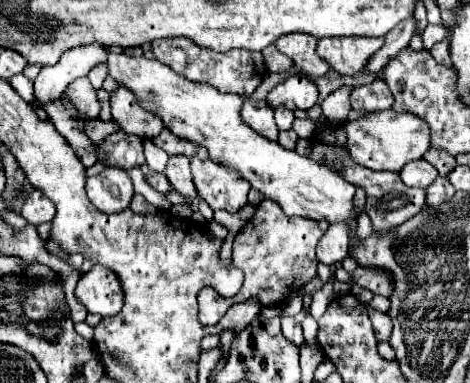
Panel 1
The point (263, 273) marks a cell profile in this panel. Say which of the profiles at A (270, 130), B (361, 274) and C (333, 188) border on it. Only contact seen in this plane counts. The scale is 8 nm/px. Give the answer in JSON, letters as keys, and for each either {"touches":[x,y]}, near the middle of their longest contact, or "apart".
{"A":"apart","B":"apart","C":{"touches":[288,214]}}

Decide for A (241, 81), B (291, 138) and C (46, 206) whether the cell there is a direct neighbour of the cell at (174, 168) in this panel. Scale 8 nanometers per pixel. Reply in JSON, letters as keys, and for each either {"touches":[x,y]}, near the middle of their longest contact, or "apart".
{"A":"apart","B":"apart","C":"apart"}

